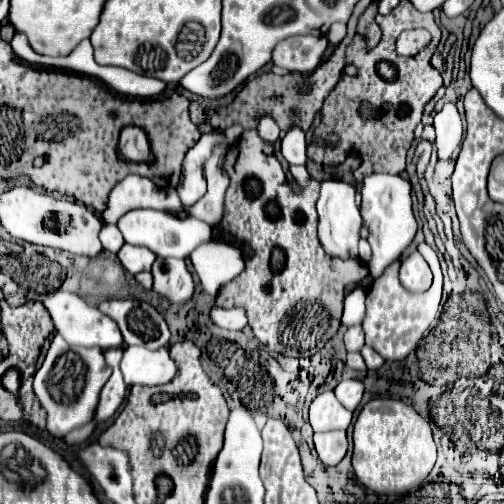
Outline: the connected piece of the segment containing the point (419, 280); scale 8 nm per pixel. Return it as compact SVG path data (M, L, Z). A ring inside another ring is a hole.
M412 252L408 258L402 260L400 268L400 282L406 290L412 292L426 292L432 284L432 272L420 252Z

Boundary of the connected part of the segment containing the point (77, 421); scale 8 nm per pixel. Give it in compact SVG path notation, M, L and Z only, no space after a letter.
M56 334L46 352L44 364L34 374L34 392L48 412L48 432L56 438L62 438L76 426L92 420L98 404L98 394L108 382L110 374L112 368L106 364L100 348L72 346L60 334Z

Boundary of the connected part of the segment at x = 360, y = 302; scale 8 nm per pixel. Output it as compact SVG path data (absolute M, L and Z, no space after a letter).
M354 288L346 300L344 300L344 316L342 316L342 324L344 326L352 326L352 324L360 324L364 318L364 294L362 288Z

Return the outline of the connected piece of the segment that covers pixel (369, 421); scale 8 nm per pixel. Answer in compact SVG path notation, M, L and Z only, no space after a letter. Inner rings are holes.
M374 398L358 414L354 424L352 466L358 484L376 494L400 494L418 488L436 464L432 428L412 406L402 400Z

